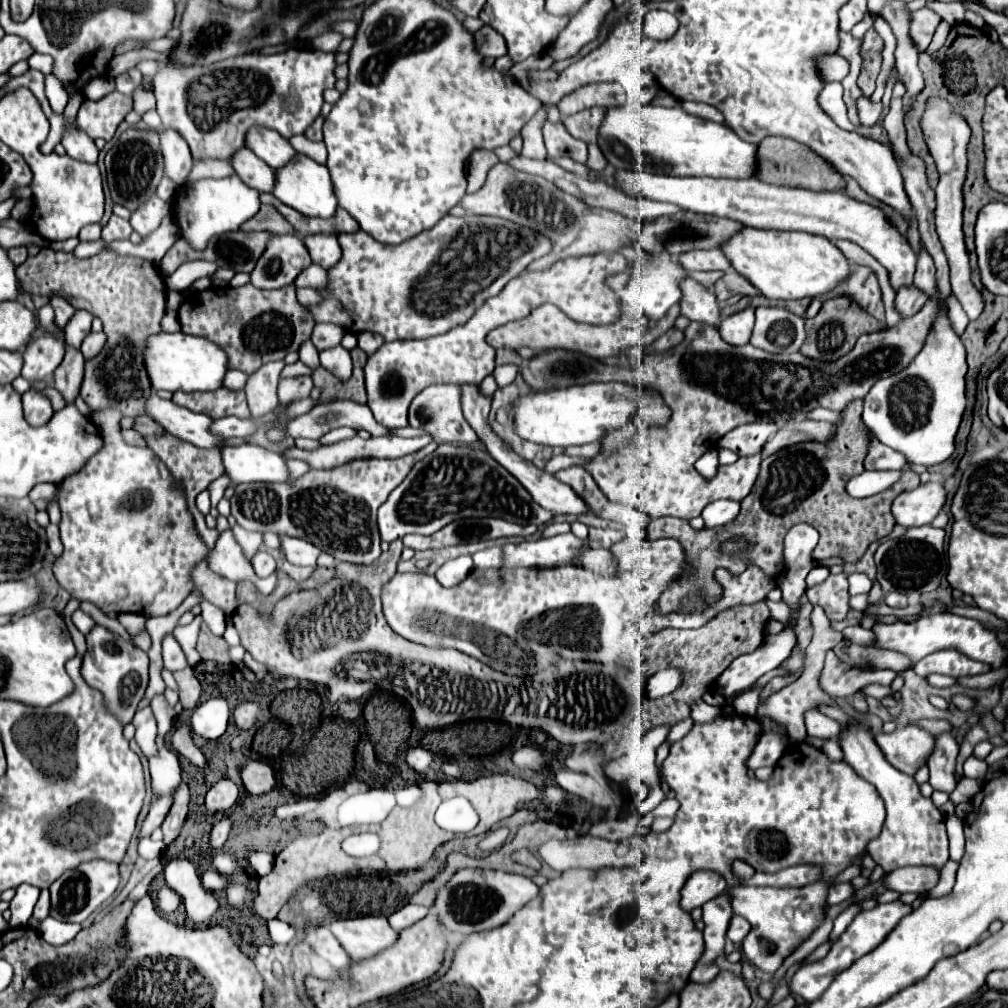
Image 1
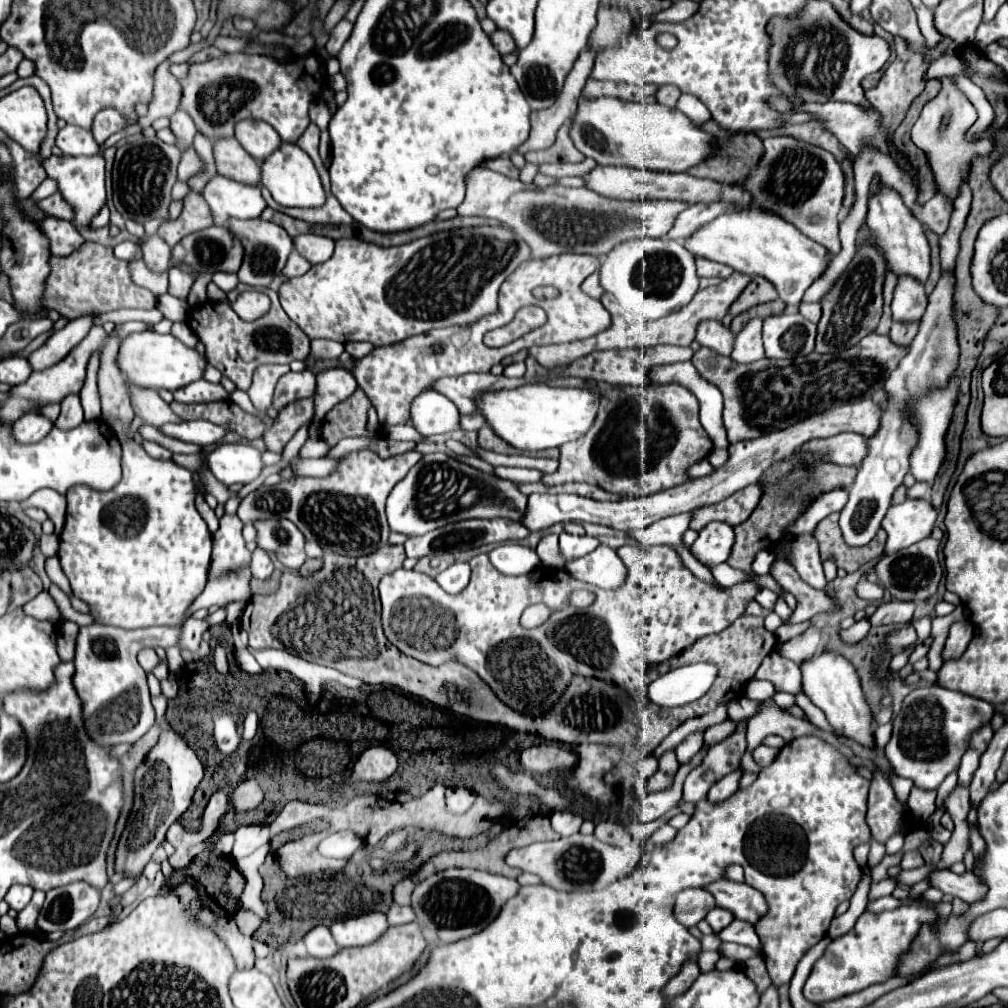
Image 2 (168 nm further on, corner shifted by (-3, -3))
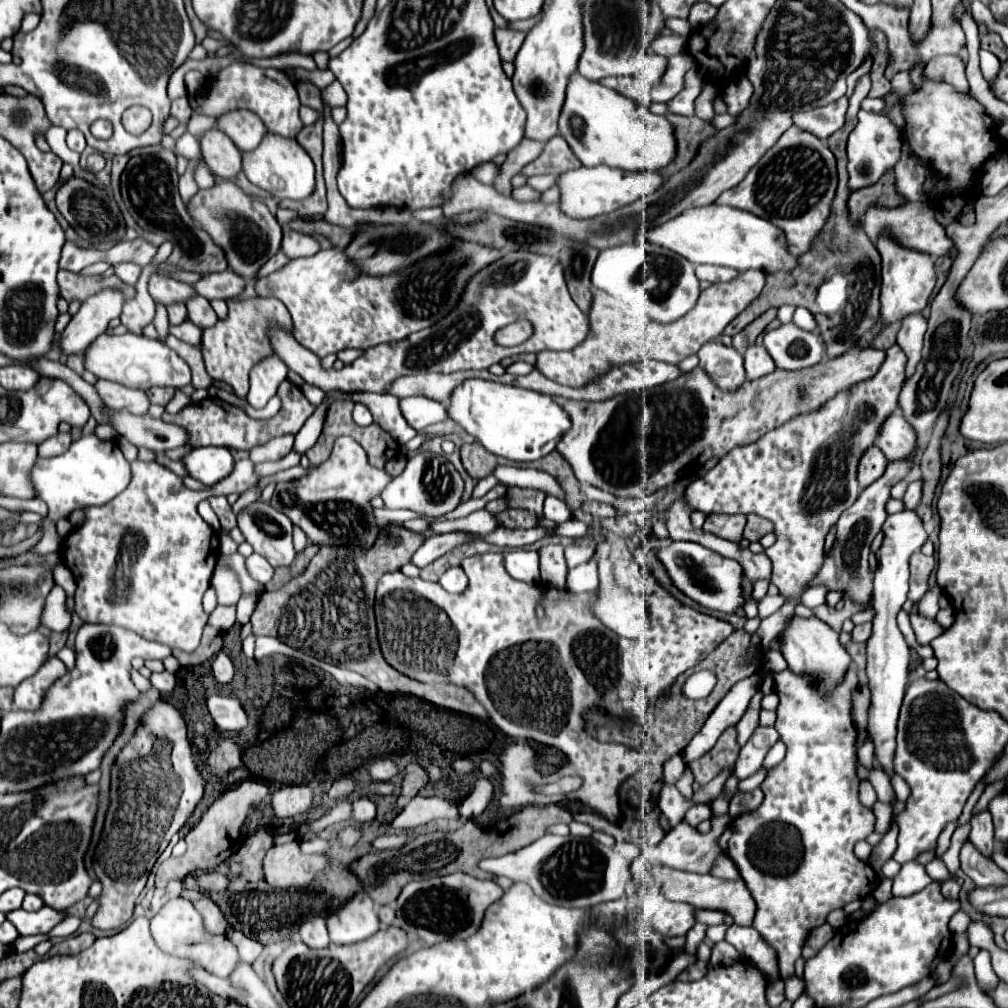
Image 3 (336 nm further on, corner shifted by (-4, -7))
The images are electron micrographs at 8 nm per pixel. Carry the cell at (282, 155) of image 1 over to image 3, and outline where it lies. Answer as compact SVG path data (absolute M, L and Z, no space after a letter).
M238 109L236 113L228 113L228 117L222 117L218 121L218 129L224 131L244 153L254 151L268 133L260 117L244 109Z

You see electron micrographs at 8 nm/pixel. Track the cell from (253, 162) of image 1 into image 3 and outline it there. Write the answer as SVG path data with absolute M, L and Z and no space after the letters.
M218 127L210 129L202 139L202 157L210 171L222 179L234 179L242 173L242 151Z

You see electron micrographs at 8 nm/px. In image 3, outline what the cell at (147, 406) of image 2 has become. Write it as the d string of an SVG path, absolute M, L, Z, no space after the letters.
M100 379L96 383L96 389L98 389L98 395L102 397L102 401L114 411L126 409L134 415L144 415L150 409L150 399L148 399L146 391L128 389L124 385L116 385L116 383L104 381L104 379Z

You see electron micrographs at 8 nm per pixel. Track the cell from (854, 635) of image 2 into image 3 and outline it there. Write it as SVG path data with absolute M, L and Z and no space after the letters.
M866 729L866 739L864 739L862 747L858 749L858 753L860 753L860 761L862 761L862 765L866 765L866 769L868 769L868 771L872 771L874 743L872 743L872 735L870 735L870 731L868 731L868 729Z

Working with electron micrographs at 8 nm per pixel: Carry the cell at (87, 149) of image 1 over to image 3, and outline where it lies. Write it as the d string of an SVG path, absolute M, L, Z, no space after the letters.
M76 129L68 131L66 143L68 143L68 147L70 147L72 151L78 151L78 153L82 153L84 147L86 147L86 139L84 139L84 135L82 135L80 131L76 131Z

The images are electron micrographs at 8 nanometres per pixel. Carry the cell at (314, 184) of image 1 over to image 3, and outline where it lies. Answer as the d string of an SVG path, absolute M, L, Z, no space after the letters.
M268 133L264 137L264 143L260 143L252 153L242 153L242 161L244 161L244 175L248 177L248 181L278 199L302 201L314 193L316 185L314 163L310 155L294 139L276 137Z

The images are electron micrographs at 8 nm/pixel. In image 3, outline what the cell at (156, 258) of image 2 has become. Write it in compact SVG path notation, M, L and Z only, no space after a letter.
M154 273L150 277L148 291L150 291L152 299L156 299L156 301L160 301L164 305L168 305L172 301L186 301L186 299L196 295L192 285L176 281L176 279L170 279L170 277L164 277L164 275L158 275L158 273Z

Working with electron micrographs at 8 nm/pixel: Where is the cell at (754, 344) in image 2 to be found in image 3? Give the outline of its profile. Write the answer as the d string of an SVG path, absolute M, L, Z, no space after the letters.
M754 343L754 345L748 345L746 347L746 351L744 351L746 379L756 379L756 377L768 375L768 373L772 373L774 367L776 365L774 365L772 357L768 355L768 351L764 349L764 345Z

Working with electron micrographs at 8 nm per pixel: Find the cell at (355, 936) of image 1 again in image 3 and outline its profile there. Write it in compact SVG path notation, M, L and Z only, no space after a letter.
M360 893L344 909L338 909L326 919L330 941L336 945L352 945L372 937L380 929L380 919L374 901Z

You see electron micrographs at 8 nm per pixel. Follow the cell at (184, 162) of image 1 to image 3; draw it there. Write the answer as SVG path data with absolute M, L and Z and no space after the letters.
M180 97L176 101L172 101L172 109L170 109L170 115L176 117L182 125L188 123L188 119L192 117L192 107L188 103L188 97Z

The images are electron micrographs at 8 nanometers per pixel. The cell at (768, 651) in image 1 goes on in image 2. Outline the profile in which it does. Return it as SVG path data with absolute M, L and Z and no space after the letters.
M751 681L747 685L747 697L751 697L751 699L769 699L775 693L777 691L771 681Z

